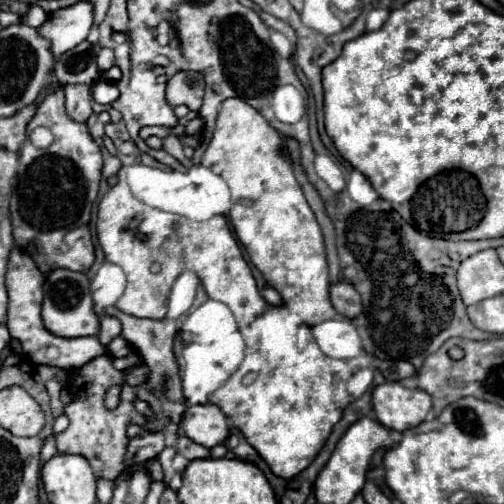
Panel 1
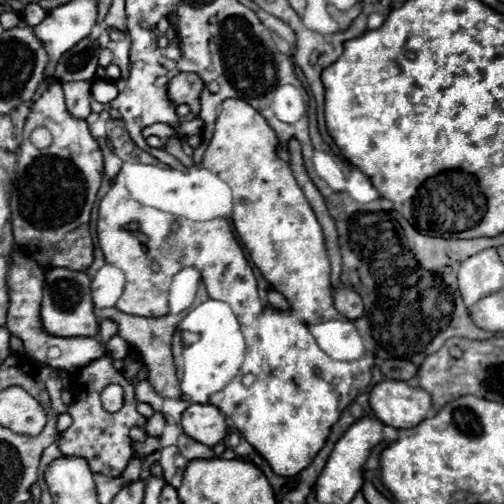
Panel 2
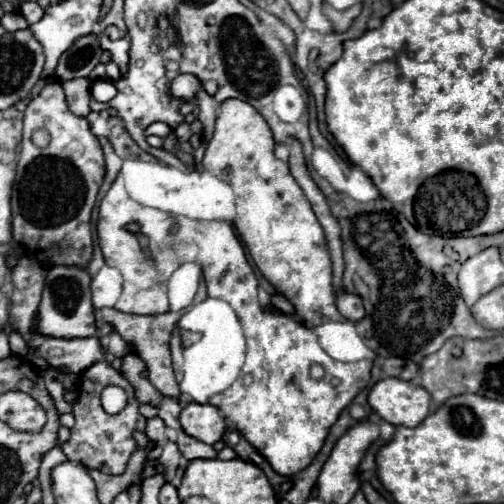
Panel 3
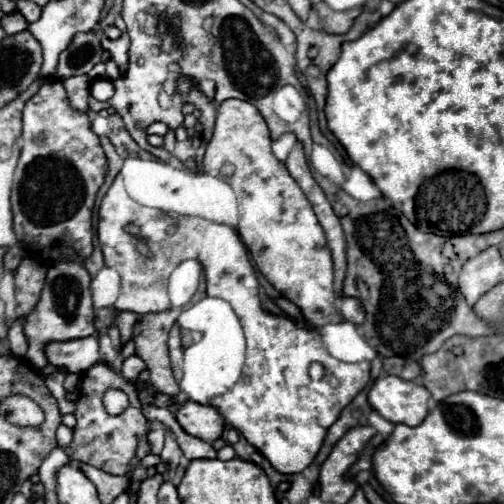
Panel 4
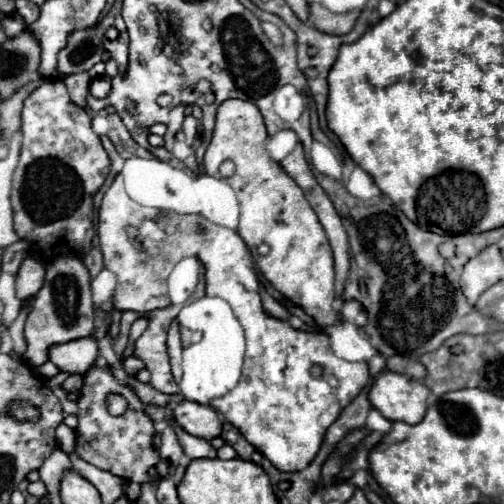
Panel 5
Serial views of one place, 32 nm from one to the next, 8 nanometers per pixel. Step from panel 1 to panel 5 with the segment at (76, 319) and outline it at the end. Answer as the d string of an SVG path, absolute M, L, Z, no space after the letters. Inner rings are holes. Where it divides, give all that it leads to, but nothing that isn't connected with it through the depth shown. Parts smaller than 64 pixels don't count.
M58 256L46 266L44 286L38 290L26 320L24 334L28 350L24 352L24 360L32 366L40 366L48 360L50 346L92 336L92 332L94 332L94 304L90 292L90 274L78 256Z

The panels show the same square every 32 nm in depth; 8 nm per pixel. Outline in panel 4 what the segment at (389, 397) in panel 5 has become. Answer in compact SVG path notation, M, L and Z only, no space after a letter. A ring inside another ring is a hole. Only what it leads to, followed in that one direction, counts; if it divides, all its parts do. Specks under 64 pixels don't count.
M394 374L380 376L368 392L368 402L380 416L384 416L392 424L402 422L408 426L416 426L416 424L420 424L420 420L424 420L424 416L428 414L428 398L430 398L430 392L422 384L408 382Z

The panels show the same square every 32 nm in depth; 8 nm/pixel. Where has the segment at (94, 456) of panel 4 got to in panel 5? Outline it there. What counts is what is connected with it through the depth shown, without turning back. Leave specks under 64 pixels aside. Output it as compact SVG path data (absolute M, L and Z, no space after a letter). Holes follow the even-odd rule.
M90 368L82 386L82 398L78 400L78 428L76 428L76 452L100 470L108 470L128 482L144 484L148 480L148 470L160 462L158 450L152 446L158 434L156 422L146 414L144 404L134 394L134 390L118 382L110 370ZM108 394L122 394L128 400L128 410L122 416L112 416L108 412Z

